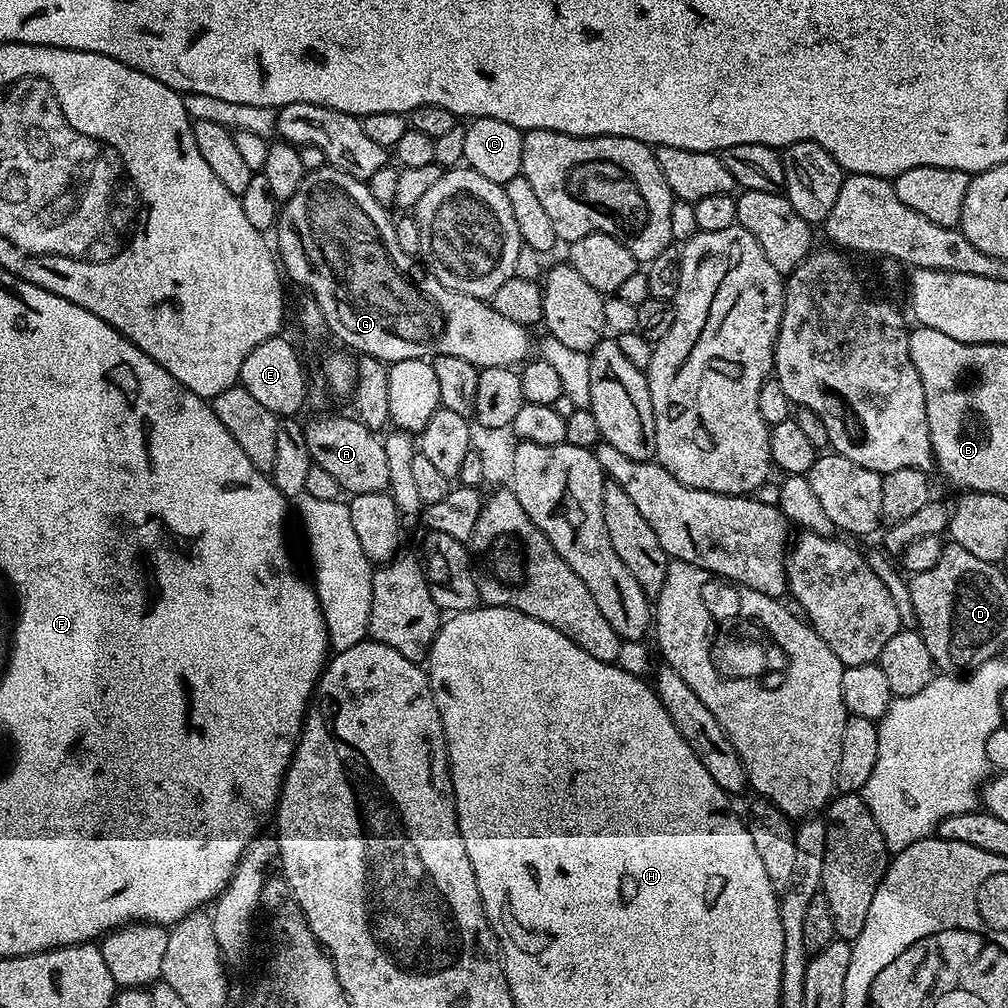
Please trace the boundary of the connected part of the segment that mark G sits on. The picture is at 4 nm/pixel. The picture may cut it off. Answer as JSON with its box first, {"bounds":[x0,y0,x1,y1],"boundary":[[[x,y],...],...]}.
{"bounds":[274,166,529,369],"boundary":[[[316,166],[311,170],[305,171],[298,190],[294,190],[292,197],[279,209],[278,219],[274,225],[274,237],[276,236],[274,248],[278,253],[279,263],[282,265],[287,279],[289,276],[294,283],[301,284],[308,291],[305,293],[311,299],[318,302],[318,306],[324,315],[324,320],[327,322],[329,333],[344,342],[346,344],[344,346],[348,347],[351,351],[358,350],[357,353],[372,356],[376,360],[382,360],[386,364],[393,364],[398,361],[450,356],[465,358],[465,360],[475,365],[477,369],[504,368],[519,365],[529,355],[529,353],[527,354],[528,340],[524,337],[524,332],[526,332],[525,325],[510,322],[510,318],[504,318],[502,314],[498,314],[492,308],[491,303],[484,301],[479,296],[464,296],[461,292],[455,292],[446,286],[442,286],[442,282],[438,282],[438,278],[434,278],[417,257],[406,254],[406,250],[402,250],[402,246],[398,246],[396,226],[393,217],[388,217],[388,212],[389,209],[385,205],[380,204],[378,198],[374,198],[374,194],[370,194],[365,181],[354,178],[350,174],[346,174],[342,170],[331,166]]]}

